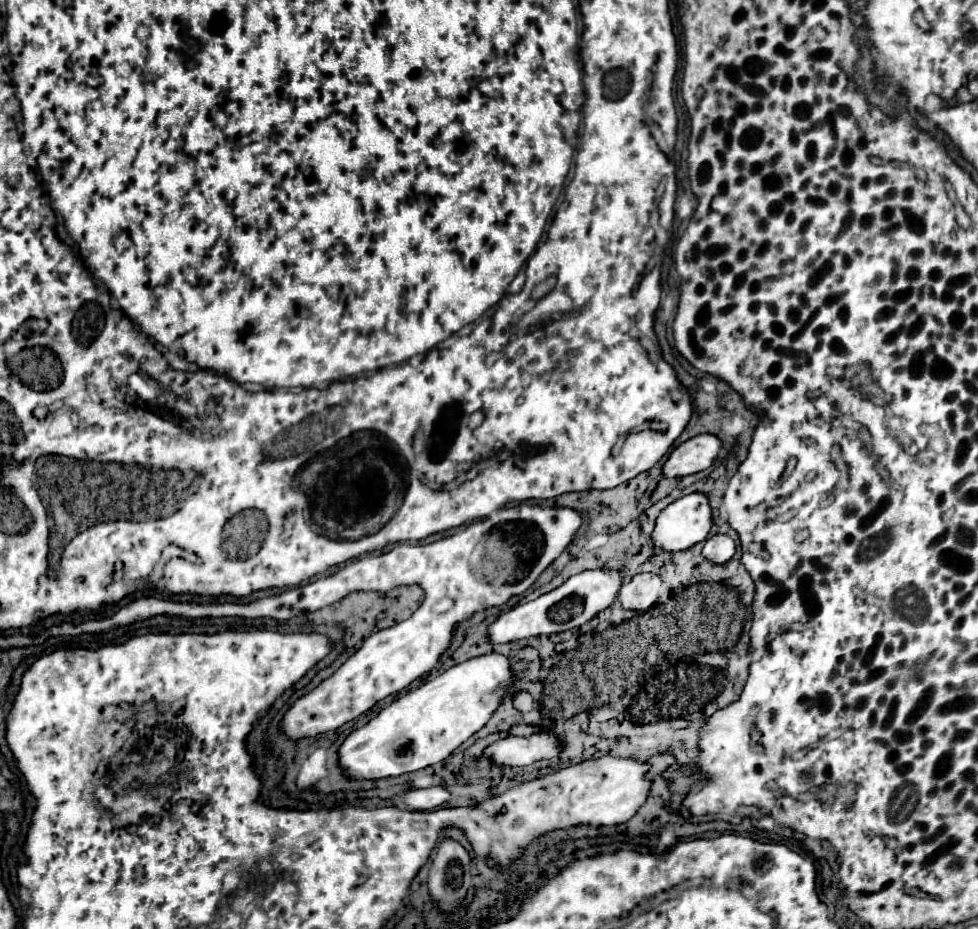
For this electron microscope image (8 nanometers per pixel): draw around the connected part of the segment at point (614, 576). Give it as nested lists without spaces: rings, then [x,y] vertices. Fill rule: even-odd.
[[[616,568],[584,570],[568,578],[556,590],[532,602],[520,604],[512,608],[510,612],[504,612],[502,616],[498,616],[498,620],[492,622],[488,628],[490,642],[502,644],[502,642],[512,642],[512,640],[522,640],[522,638],[532,638],[532,636],[542,636],[542,634],[558,634],[558,632],[566,632],[572,628],[580,628],[588,620],[596,618],[600,612],[608,610],[618,600],[622,586],[624,586],[624,578],[620,570]]]

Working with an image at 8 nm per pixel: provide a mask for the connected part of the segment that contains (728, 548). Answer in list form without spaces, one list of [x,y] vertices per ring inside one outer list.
[[[716,534],[706,540],[704,544],[704,558],[708,558],[712,564],[726,564],[736,552],[736,544],[730,536],[726,534]]]

